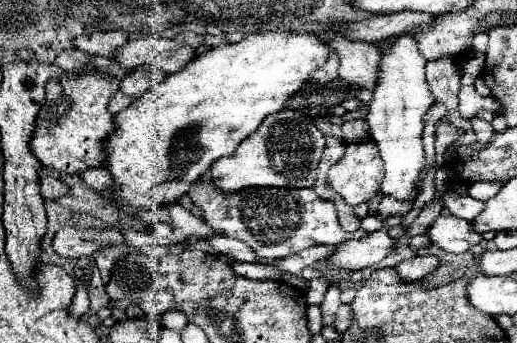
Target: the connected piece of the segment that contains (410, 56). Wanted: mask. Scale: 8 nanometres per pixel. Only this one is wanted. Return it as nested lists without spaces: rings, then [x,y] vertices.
[[[399,34],[391,44],[385,44],[381,48],[377,82],[367,114],[369,136],[377,142],[379,154],[385,162],[385,180],[381,184],[381,190],[383,194],[391,194],[401,200],[415,198],[417,174],[425,164],[421,146],[423,116],[433,104],[433,96],[425,80],[425,64],[427,60],[423,58],[415,36]]]

